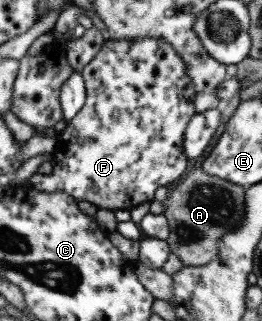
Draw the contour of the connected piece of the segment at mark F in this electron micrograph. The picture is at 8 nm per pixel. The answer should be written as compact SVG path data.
M143 37L130 40L112 41L106 39L100 51L94 59L81 71L85 81L85 104L78 111L76 117L67 123L67 126L58 134L58 141L54 149L54 157L51 161L51 174L34 174L29 178L29 187L45 193L55 193L63 191L68 193L78 203L86 201L92 203L98 209L109 209L131 211L135 206L142 205L144 202L154 202L155 191L158 187L165 187L177 179L184 177L184 171L188 169L189 158L184 152L182 139L184 139L184 129L188 127L188 121L196 115L194 108L194 97L196 97L196 86L192 78L186 74L186 64L178 52L174 51L172 44L164 41L164 38Z

